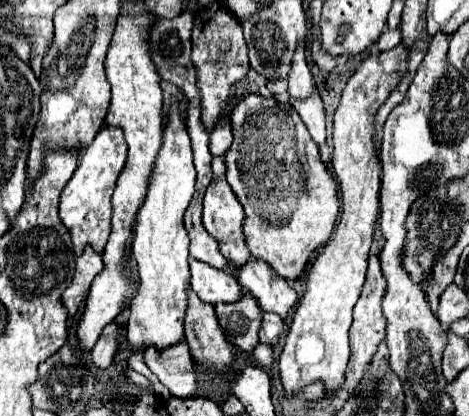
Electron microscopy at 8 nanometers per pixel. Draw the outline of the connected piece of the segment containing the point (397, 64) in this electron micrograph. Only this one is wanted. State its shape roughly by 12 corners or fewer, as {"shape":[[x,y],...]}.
{"shape":[[403,44],[343,88],[331,160],[341,218],[307,274],[281,382],[343,384],[379,212],[377,108]]}

